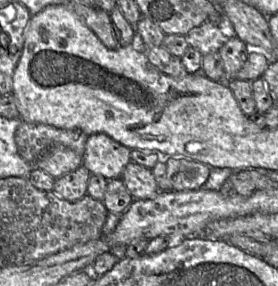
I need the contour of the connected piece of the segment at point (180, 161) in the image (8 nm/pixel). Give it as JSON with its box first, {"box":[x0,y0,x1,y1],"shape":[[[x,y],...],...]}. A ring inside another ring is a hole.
{"box":[163,157,211,191],"shape":[[[163,157],[171,191],[191,191],[203,188],[211,167],[188,157]]]}

